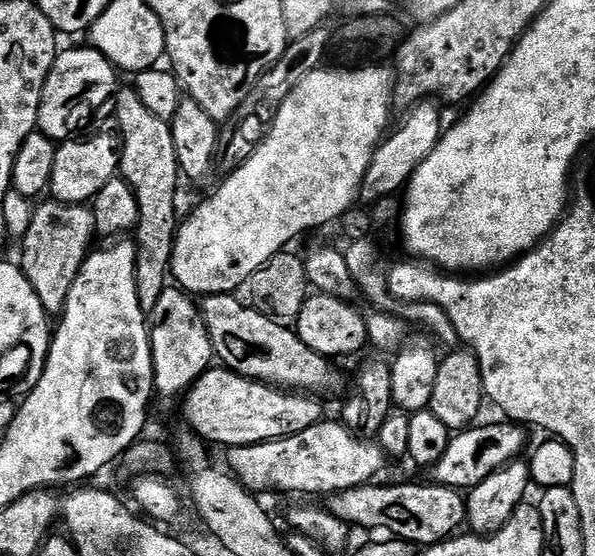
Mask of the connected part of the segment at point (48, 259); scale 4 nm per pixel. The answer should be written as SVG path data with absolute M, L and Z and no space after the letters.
M43 201L35 206L29 232L21 239L21 269L29 284L33 284L33 292L37 292L37 300L41 300L47 315L59 316L69 300L69 288L73 288L73 280L77 280L77 272L81 272L81 264L92 249L91 241L96 241L95 212L87 204Z

